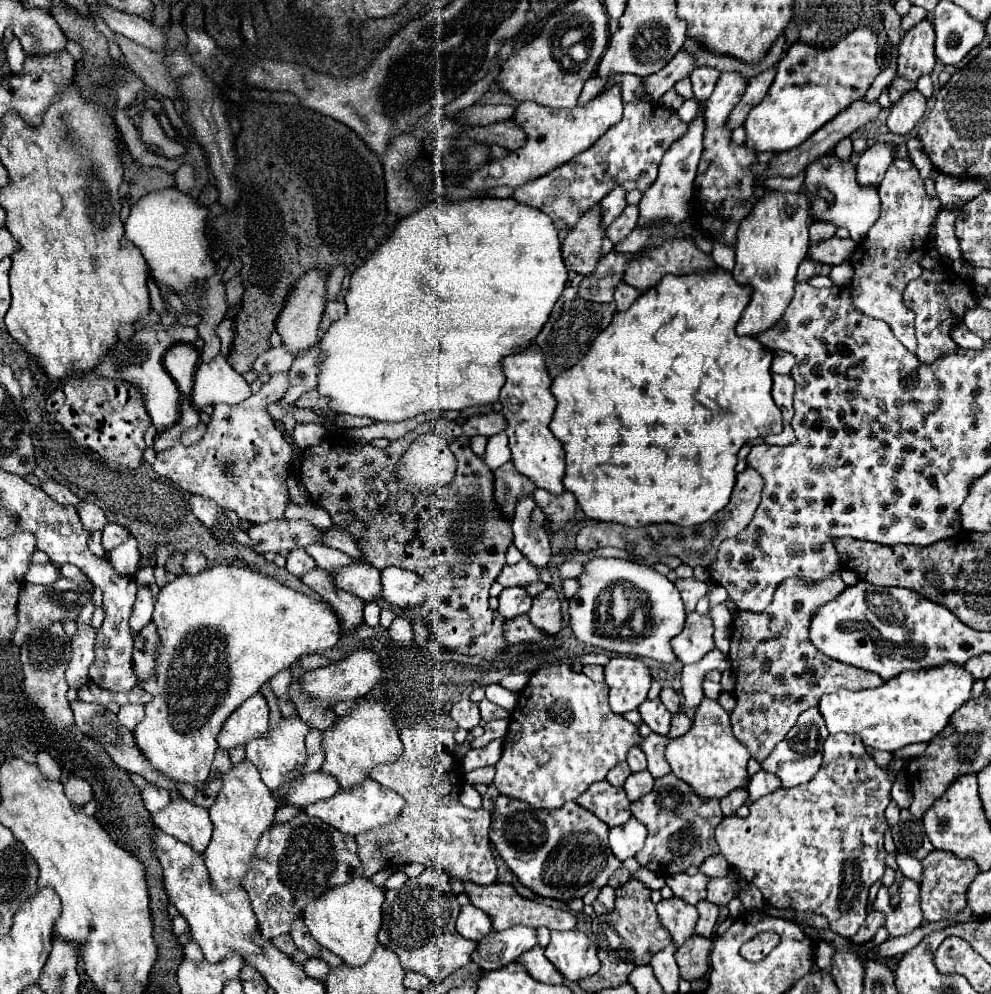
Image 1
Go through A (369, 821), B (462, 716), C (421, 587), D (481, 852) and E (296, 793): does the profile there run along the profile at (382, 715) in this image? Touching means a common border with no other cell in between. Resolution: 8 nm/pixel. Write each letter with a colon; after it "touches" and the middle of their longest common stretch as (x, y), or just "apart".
A: touches (355, 786)
B: apart
C: apart
D: touches (396, 759)
E: touches (332, 776)

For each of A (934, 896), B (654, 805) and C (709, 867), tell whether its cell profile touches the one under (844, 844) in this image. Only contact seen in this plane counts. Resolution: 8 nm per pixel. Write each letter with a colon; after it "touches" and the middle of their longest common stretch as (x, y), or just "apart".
A: apart
B: touches (714, 835)
C: touches (725, 858)

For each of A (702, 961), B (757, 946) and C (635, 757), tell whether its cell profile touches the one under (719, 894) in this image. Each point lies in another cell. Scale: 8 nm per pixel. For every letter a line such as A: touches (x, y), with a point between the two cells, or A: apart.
A: apart
B: apart
C: apart

